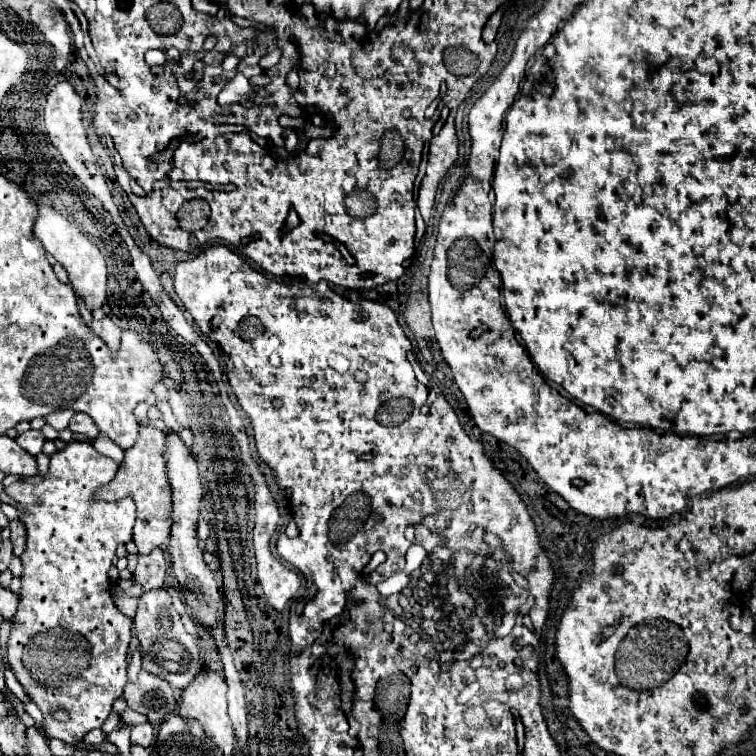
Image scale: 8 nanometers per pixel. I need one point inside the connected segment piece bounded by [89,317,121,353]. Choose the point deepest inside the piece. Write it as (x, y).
(106, 329)

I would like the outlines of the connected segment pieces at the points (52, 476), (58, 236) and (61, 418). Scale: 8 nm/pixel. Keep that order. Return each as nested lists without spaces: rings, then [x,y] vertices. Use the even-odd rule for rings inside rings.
[[[73,441],[69,443],[65,449],[57,451],[55,455],[51,455],[51,465],[49,465],[49,473],[47,477],[33,485],[33,483],[27,483],[27,481],[19,481],[19,483],[13,483],[9,487],[5,487],[5,493],[11,495],[15,501],[23,503],[25,505],[25,511],[19,511],[19,519],[25,523],[27,527],[27,549],[25,553],[21,555],[21,561],[23,561],[23,589],[19,593],[19,609],[17,609],[17,615],[13,617],[13,625],[11,625],[11,637],[9,637],[9,647],[7,647],[7,653],[9,653],[9,663],[11,663],[11,669],[17,677],[17,681],[23,685],[23,689],[27,691],[27,695],[37,703],[37,707],[43,711],[43,717],[45,717],[45,735],[47,737],[55,737],[55,739],[61,739],[65,743],[79,743],[83,739],[85,733],[89,733],[91,729],[99,729],[105,719],[109,717],[111,713],[111,707],[115,703],[115,699],[119,699],[123,695],[123,687],[127,683],[127,661],[125,661],[125,655],[127,655],[127,647],[129,647],[129,641],[131,641],[131,619],[121,615],[119,609],[115,607],[113,599],[111,599],[111,593],[109,593],[109,577],[107,577],[107,571],[111,569],[113,565],[113,559],[115,559],[115,549],[117,545],[125,545],[127,541],[131,541],[131,531],[133,531],[133,523],[135,523],[135,507],[133,507],[133,501],[129,499],[121,499],[121,501],[99,501],[95,499],[95,493],[101,485],[107,485],[115,473],[117,473],[119,465],[97,453],[93,449],[93,445],[89,443],[81,443],[81,441]],[[53,711],[65,711],[69,715],[69,721],[57,721],[53,717]]]
[[[37,203],[37,207],[39,207],[39,215],[37,215],[35,225],[33,225],[35,237],[43,243],[45,251],[51,253],[55,257],[55,261],[67,269],[69,281],[71,281],[73,289],[77,293],[81,293],[83,303],[89,309],[101,307],[105,303],[105,297],[107,297],[107,265],[105,265],[105,259],[103,259],[99,247],[95,243],[91,243],[87,239],[87,235],[83,235],[73,223],[69,223],[51,205]]]
[[[55,411],[53,415],[47,415],[45,419],[47,419],[47,423],[53,427],[53,429],[57,429],[57,431],[61,431],[61,429],[67,429],[67,425],[69,425],[69,419],[75,415],[75,411]]]

